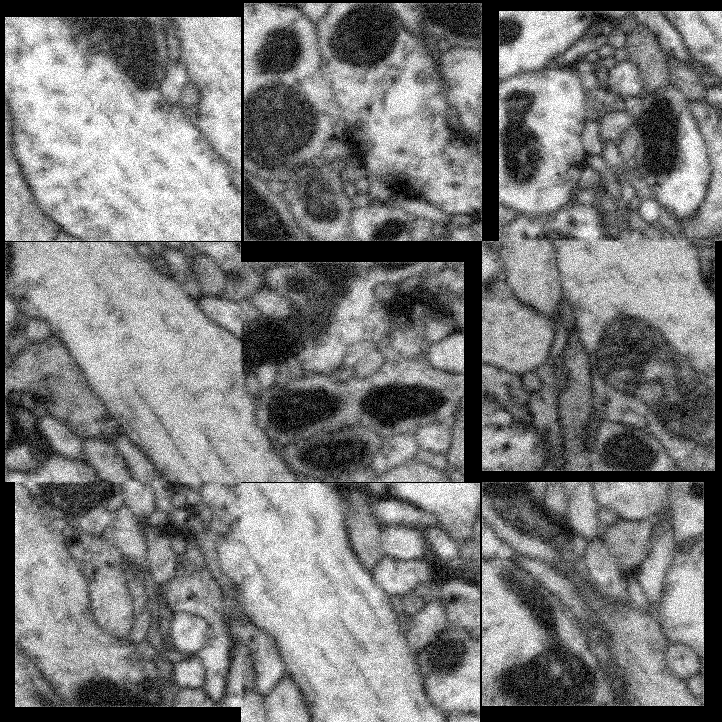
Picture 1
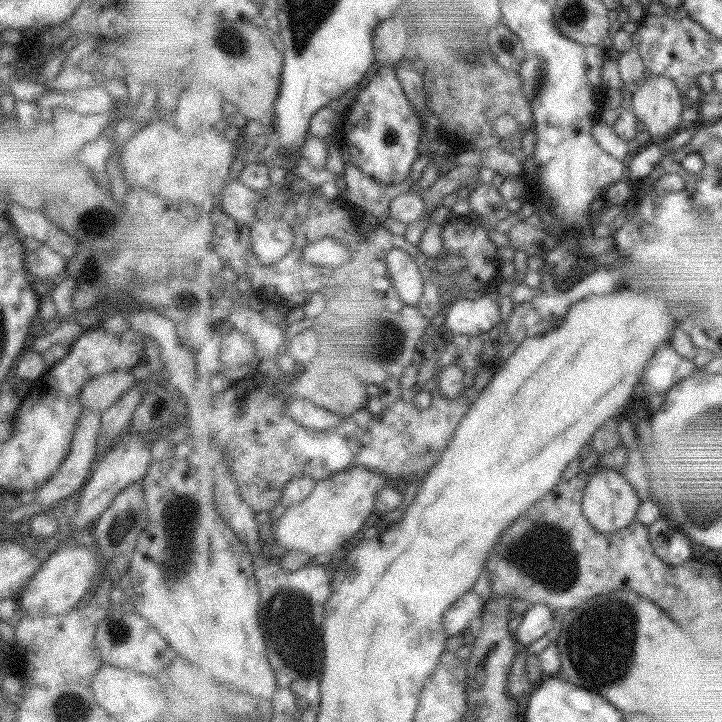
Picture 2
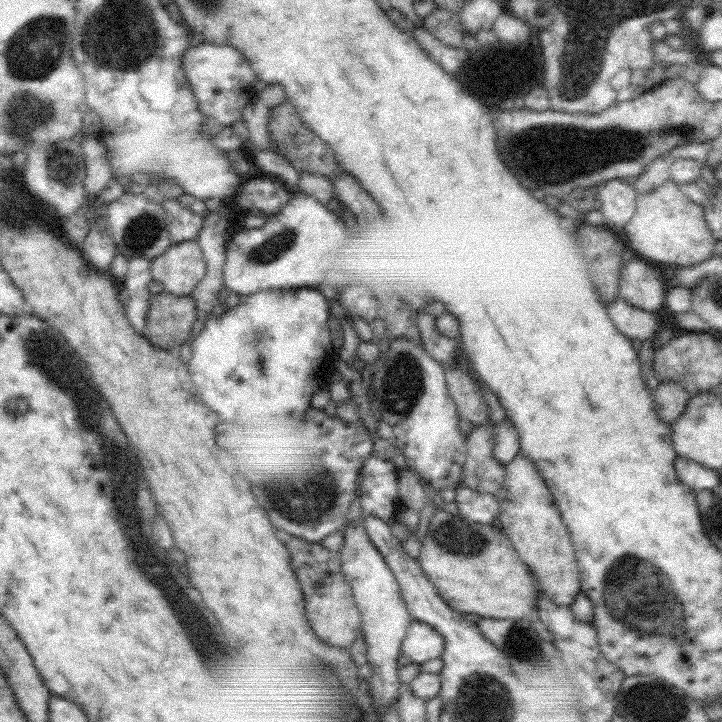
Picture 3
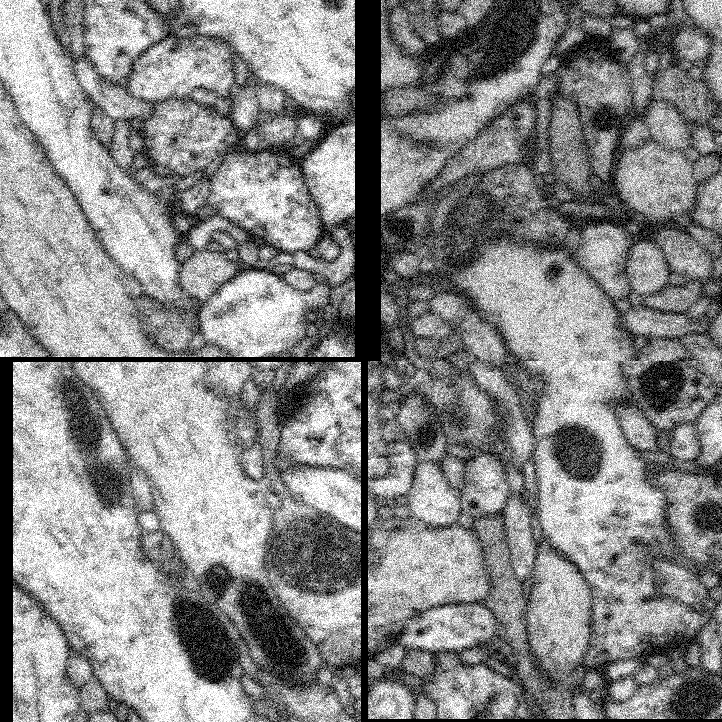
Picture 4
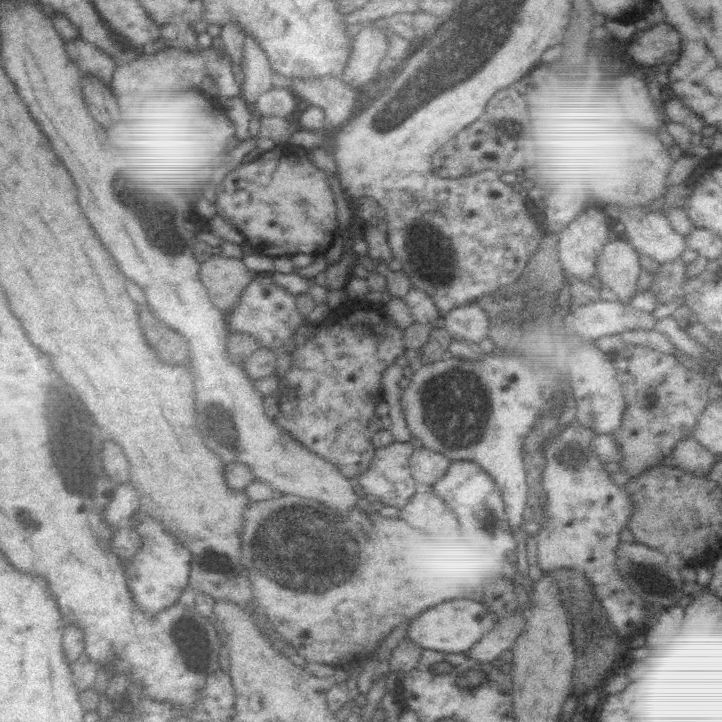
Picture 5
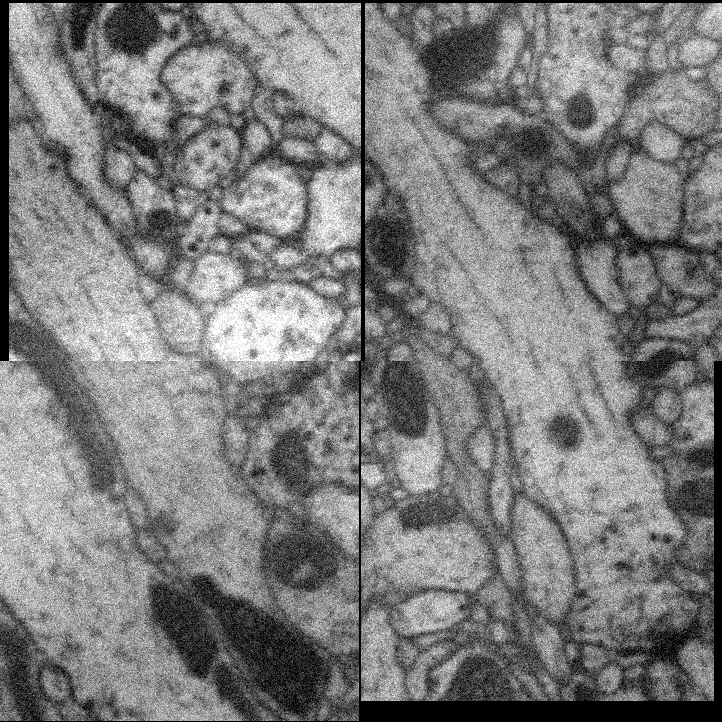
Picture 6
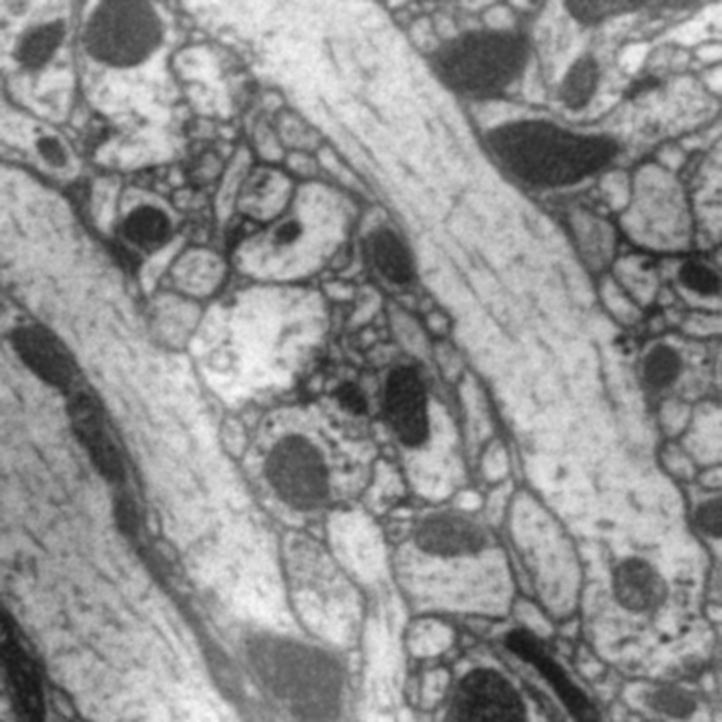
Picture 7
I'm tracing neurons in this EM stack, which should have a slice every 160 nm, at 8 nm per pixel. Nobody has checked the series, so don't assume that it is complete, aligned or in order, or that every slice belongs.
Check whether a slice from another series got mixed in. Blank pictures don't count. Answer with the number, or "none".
2

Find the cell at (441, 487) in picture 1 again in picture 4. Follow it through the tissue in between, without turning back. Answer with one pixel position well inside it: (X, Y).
(661, 184)

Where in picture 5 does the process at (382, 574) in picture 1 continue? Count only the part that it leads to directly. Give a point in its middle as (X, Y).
(580, 245)

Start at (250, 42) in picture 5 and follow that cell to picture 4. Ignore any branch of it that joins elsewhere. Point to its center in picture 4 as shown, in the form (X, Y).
(245, 112)

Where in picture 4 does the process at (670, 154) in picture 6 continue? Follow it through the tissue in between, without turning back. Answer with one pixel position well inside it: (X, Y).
(668, 126)

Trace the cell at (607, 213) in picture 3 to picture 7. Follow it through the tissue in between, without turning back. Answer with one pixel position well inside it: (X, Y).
(615, 188)

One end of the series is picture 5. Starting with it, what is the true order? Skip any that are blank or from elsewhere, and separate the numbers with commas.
5, 4, 6, 7, 3, 1

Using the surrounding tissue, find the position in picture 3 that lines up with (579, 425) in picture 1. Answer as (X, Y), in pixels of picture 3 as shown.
(586, 677)

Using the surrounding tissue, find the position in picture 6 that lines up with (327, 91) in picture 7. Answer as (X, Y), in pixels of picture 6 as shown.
(335, 94)

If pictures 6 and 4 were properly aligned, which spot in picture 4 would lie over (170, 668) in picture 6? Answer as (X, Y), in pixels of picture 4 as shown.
(185, 670)

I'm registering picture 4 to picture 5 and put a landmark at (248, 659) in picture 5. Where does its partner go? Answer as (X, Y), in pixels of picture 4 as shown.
(260, 660)

